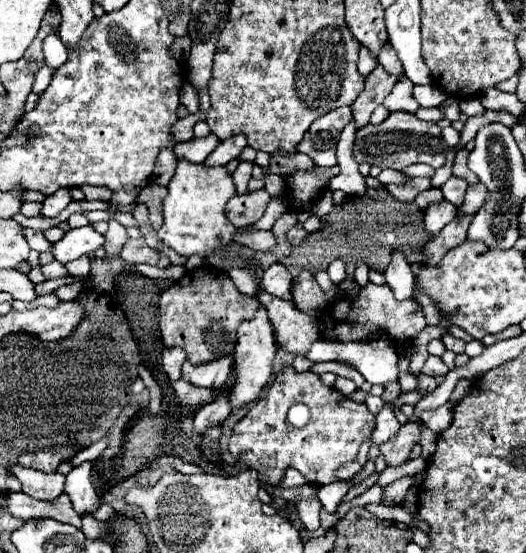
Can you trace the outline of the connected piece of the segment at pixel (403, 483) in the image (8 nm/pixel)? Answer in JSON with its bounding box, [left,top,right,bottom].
[385,476,415,506]

